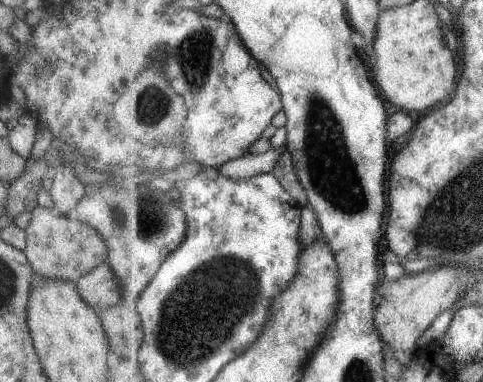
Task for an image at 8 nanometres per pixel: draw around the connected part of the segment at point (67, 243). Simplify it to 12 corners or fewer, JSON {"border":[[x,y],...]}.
{"border":[[35,206],[21,250],[34,276],[74,282],[107,246],[82,221]]}

